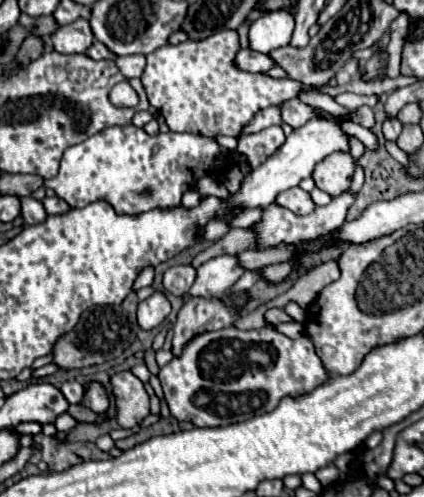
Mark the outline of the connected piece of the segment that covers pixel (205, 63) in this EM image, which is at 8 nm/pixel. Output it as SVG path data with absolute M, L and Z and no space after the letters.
M225 29L199 41L185 41L179 45L159 47L147 55L147 67L141 75L149 103L165 117L171 131L187 131L203 137L229 135L239 137L251 119L271 107L297 99L301 93L317 91L323 95L337 95L341 87L309 87L295 79L273 79L265 73L249 73L235 65L241 51L239 35L233 29Z

